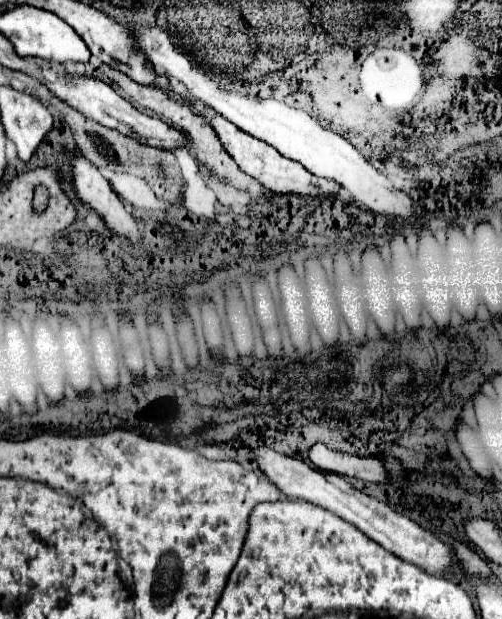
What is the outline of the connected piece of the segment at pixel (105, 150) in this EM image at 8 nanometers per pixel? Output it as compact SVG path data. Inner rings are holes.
M90 133L90 137L92 137L98 153L102 153L104 157L108 157L110 161L116 161L116 159L118 159L118 157L116 157L116 151L112 149L112 145L110 145L104 137L100 137L100 135L96 135L96 133Z

